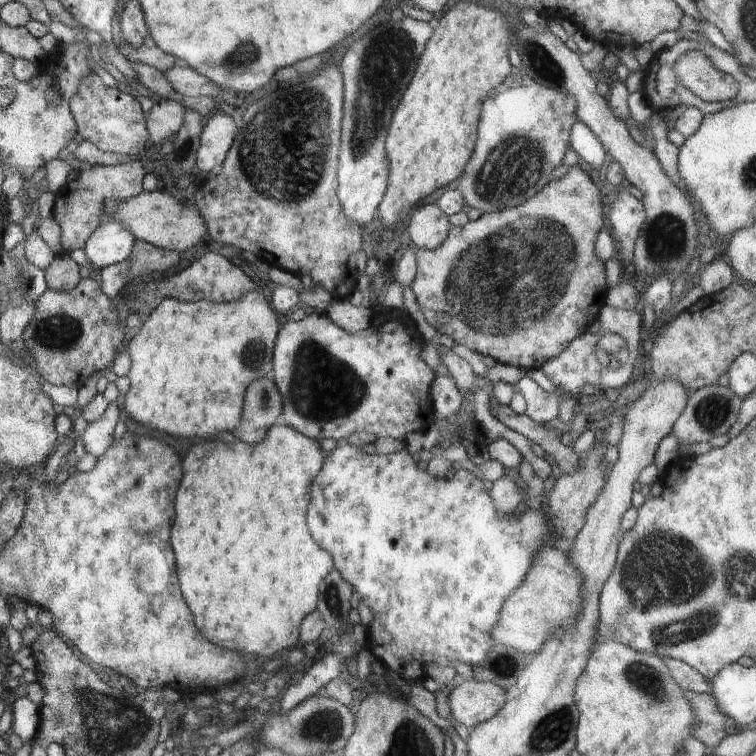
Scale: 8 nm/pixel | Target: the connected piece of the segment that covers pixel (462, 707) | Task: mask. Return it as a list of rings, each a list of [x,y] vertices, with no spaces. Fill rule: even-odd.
[[[460,679],[449,687],[448,706],[450,706],[450,716],[453,723],[460,722],[466,728],[472,729],[481,722],[494,718],[498,711],[504,706],[506,692],[498,685],[490,681],[477,681]]]

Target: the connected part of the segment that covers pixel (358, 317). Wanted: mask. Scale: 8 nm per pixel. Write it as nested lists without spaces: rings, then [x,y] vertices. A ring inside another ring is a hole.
[[[332,298],[325,314],[342,330],[350,334],[358,334],[370,328],[375,312],[361,305],[354,306],[348,299]]]

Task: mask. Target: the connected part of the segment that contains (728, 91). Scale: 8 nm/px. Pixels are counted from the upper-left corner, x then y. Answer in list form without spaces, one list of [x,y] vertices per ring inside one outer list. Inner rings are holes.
[[[686,52],[674,64],[674,72],[678,82],[703,101],[727,101],[738,94],[736,79],[716,70],[704,52]]]

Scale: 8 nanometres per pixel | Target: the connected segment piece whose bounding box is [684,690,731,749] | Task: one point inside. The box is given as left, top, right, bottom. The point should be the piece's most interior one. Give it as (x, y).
(713, 725)

